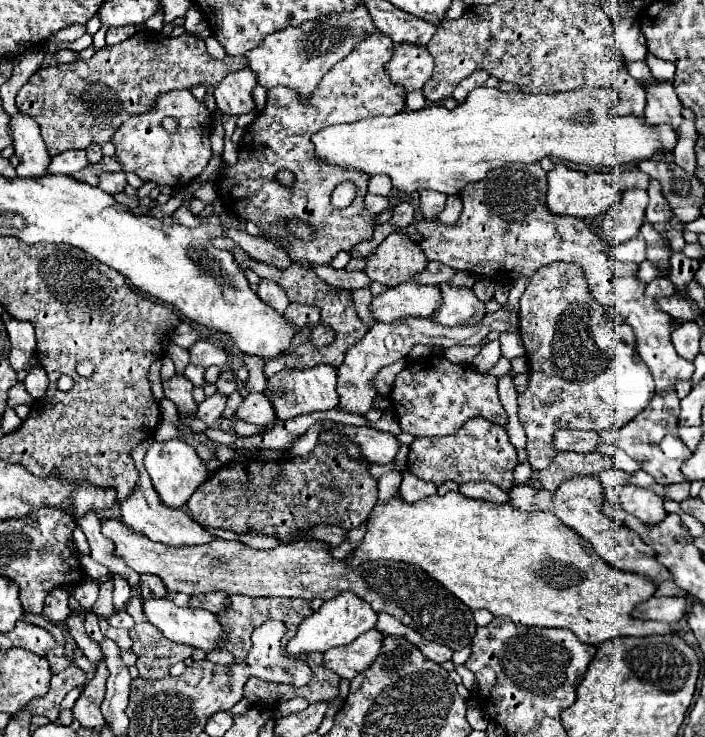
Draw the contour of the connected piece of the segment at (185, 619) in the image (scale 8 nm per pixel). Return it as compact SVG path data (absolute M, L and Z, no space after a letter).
M144 600L144 614L164 638L190 644L204 652L214 650L222 634L216 614L198 608L178 608L172 600Z

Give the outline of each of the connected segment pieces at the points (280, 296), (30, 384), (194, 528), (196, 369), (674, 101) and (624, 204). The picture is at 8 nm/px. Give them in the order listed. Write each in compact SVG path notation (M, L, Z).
M262 278L262 280L258 282L256 294L260 296L260 300L262 300L264 304L268 304L270 308L274 308L276 312L284 312L286 306L290 304L288 298L286 298L286 294L284 294L284 290L282 290L276 282L266 280L266 278Z
M38 365L28 372L24 384L26 384L26 390L30 392L30 396L34 400L40 400L48 389L49 379L45 370Z
M148 440L148 444L142 444L140 448L136 448L136 452L132 452L134 454L134 464L140 470L140 480L134 488L134 494L128 500L122 502L124 524L128 524L134 532L140 532L140 534L148 536L150 540L156 540L156 542L162 542L162 544L168 544L168 546L176 546L176 548L178 546L190 546L190 544L206 544L206 542L216 540L216 536L208 528L194 522L184 510L172 510L172 508L168 508L160 502L160 498L156 496L156 490L152 488L150 476L144 470L144 464L142 464L144 454L150 448L150 444L152 444L152 440Z
M190 364L190 366L186 368L184 376L186 376L188 380L192 380L194 386L204 386L204 368L200 368L200 366L192 366L192 364Z
M654 80L652 84L646 86L646 94L648 94L648 104L644 114L646 124L652 124L652 126L670 124L676 136L680 136L680 124L684 122L684 116L682 116L684 106L678 100L672 84Z
M626 190L622 198L602 214L602 232L614 244L634 238L644 224L648 206L646 190Z

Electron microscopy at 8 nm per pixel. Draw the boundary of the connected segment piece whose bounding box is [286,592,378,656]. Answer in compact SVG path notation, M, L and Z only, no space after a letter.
M340 592L336 598L324 602L320 610L316 610L298 626L298 632L286 644L286 650L290 656L298 656L306 652L326 652L334 646L346 646L360 634L372 630L376 626L376 620L378 614L370 608L370 604L364 604L364 600L360 600L354 592Z

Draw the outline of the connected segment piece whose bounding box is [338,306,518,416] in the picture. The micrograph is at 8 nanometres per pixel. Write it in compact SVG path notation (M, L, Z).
M502 306L498 312L494 314L486 314L484 320L476 326L442 326L436 324L432 320L400 320L400 324L384 324L384 322L376 322L366 336L356 342L344 358L344 364L338 368L338 396L340 396L340 404L338 410L342 412L352 412L352 414L360 414L366 416L366 412L372 408L378 392L374 386L374 376L380 372L380 368L398 362L402 358L408 356L408 352L412 350L412 346L416 344L426 344L426 346L456 346L456 344L466 344L466 346L476 346L480 344L488 332L496 330L496 332L518 332L518 312L514 308Z

